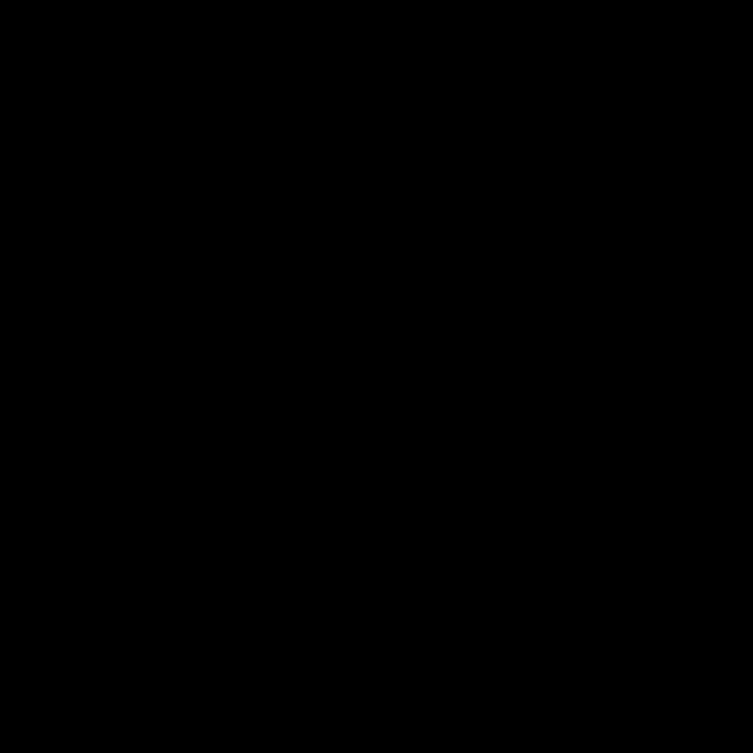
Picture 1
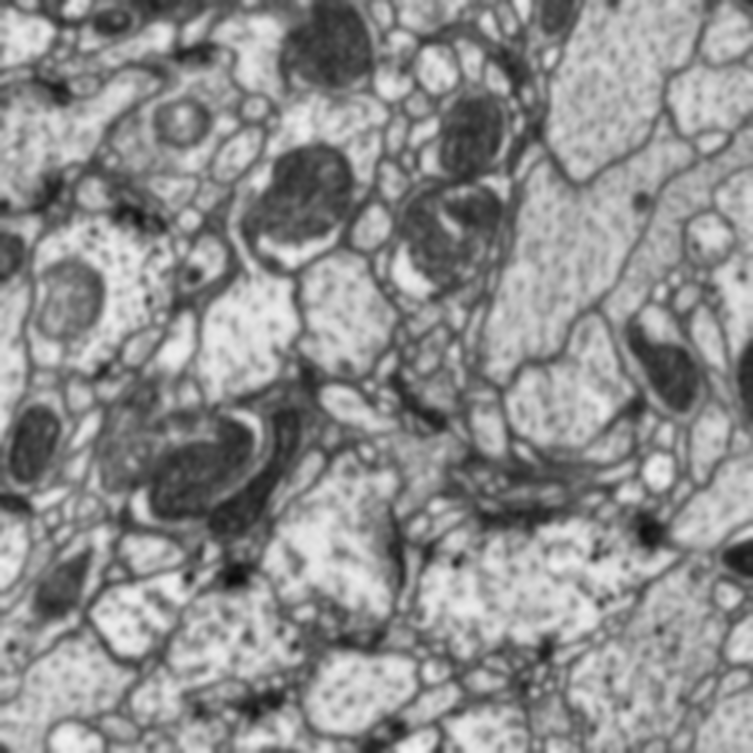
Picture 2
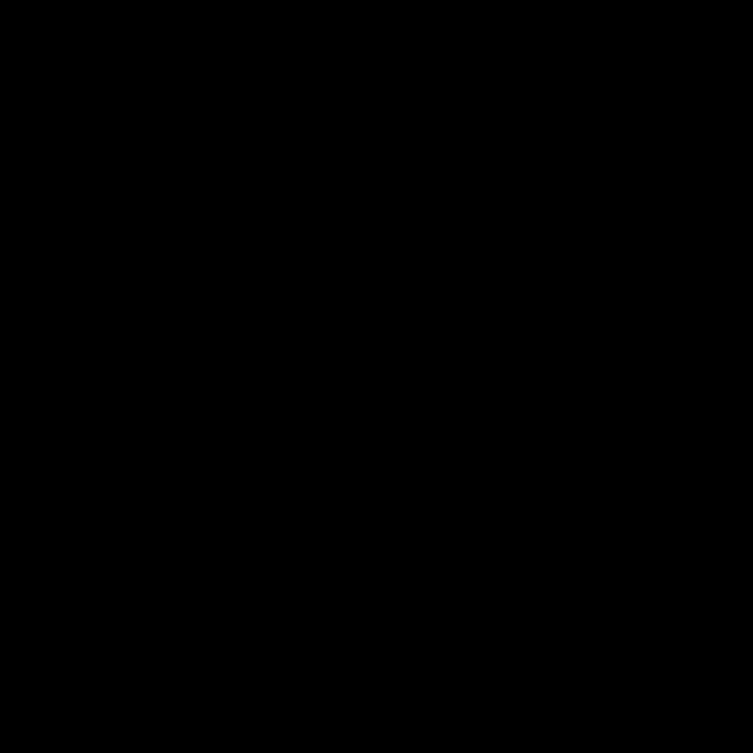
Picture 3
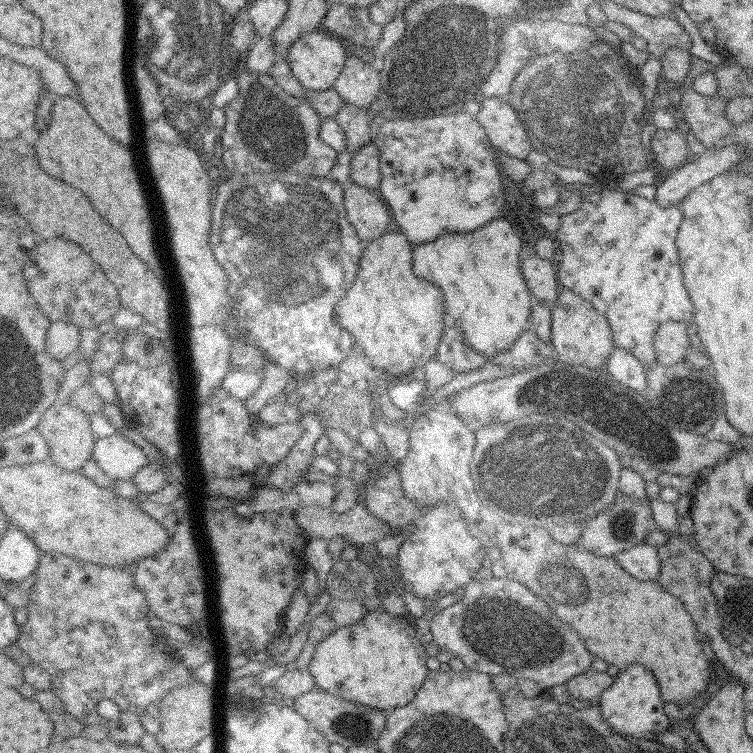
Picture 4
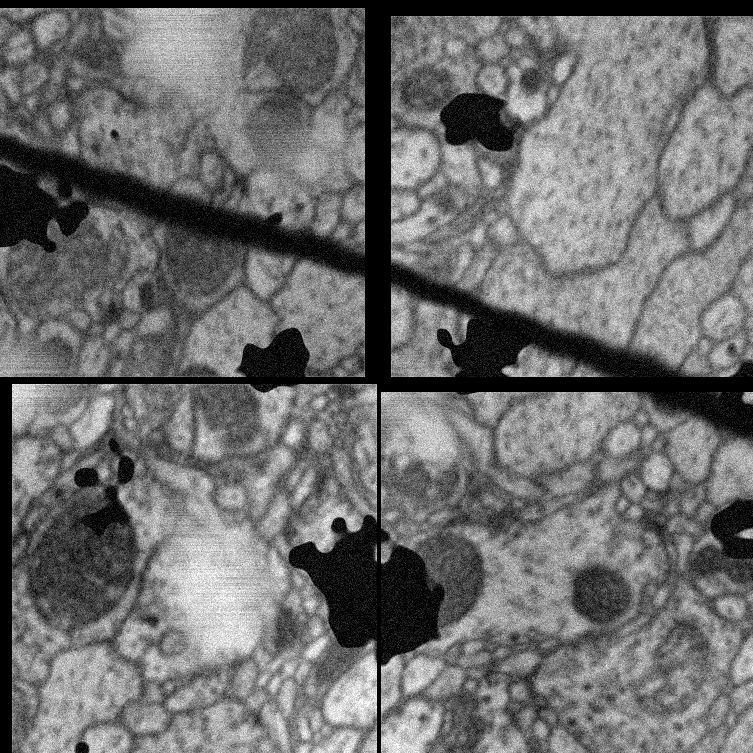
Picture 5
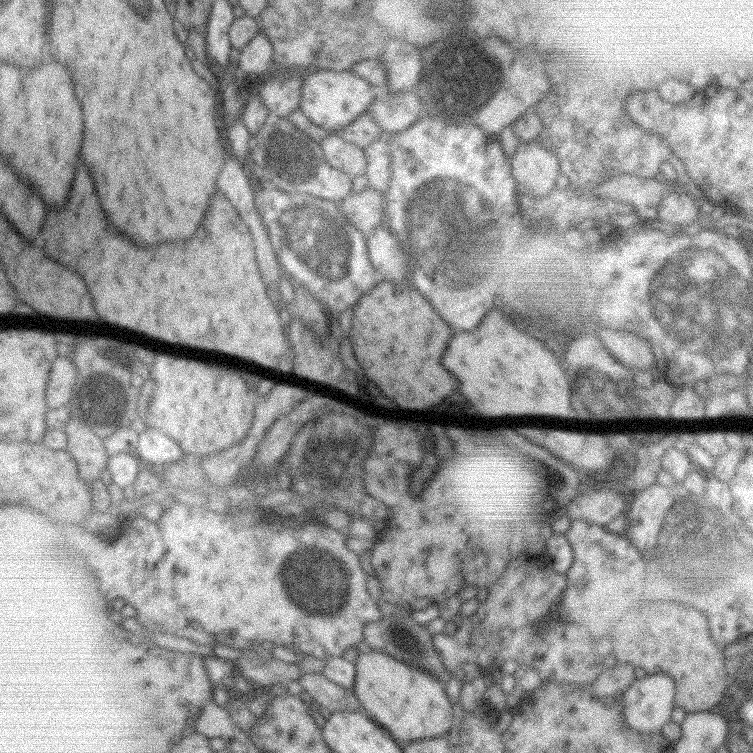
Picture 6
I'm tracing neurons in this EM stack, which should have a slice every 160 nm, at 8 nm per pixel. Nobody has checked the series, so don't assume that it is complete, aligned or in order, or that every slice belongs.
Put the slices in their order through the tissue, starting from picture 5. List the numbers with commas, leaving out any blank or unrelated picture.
5, 6, 2, 4

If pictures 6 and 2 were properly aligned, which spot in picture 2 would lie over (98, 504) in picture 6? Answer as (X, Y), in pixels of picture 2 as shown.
(679, 519)

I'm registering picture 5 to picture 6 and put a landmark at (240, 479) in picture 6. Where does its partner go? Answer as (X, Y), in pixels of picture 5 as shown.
(515, 482)

